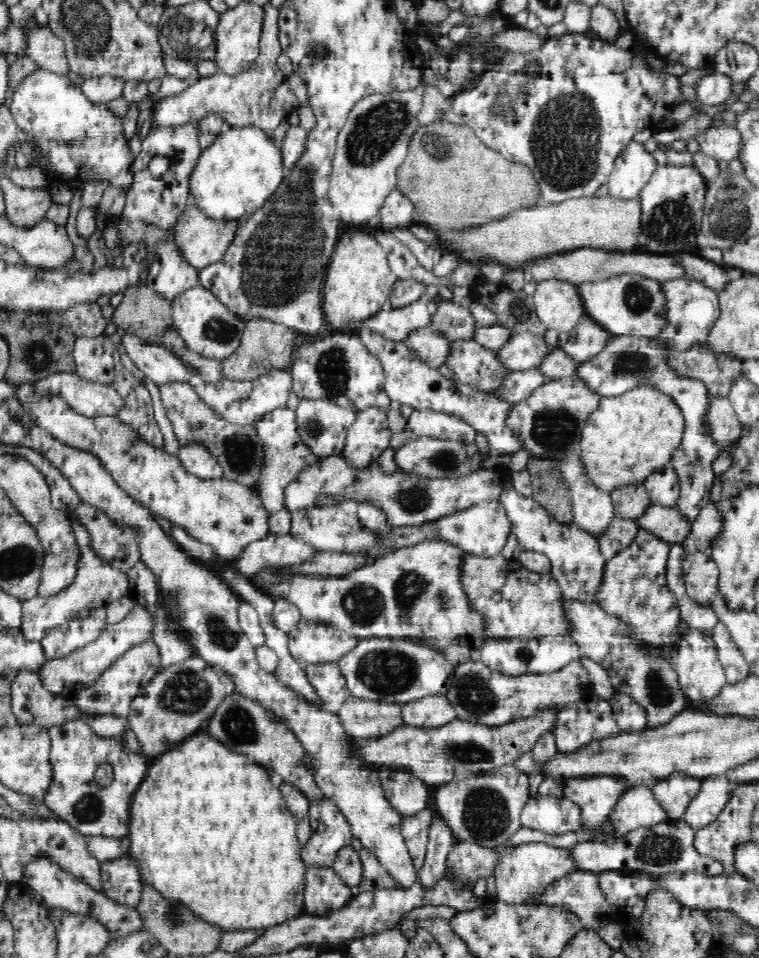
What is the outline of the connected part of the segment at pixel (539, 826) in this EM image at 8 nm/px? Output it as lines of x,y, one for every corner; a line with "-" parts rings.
536,794
523,806
520,822
526,828
559,835
581,827
580,809
564,797

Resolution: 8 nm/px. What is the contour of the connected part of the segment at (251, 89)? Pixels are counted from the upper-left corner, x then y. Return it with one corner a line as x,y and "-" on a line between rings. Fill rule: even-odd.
268,3
267,16
259,38
259,55
250,66
240,73
216,72
209,77
199,77
178,96
162,98
151,108
154,113
152,124
184,125
190,121
199,121
208,114
217,114
231,127
255,126
262,128
272,137
273,130
294,112
300,104
292,93
287,76
280,71
276,58
280,56
280,27
278,27
279,10

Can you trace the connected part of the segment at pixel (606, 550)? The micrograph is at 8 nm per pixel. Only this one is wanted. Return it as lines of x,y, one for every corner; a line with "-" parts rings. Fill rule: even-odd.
619,515
614,516
608,530
597,539
600,553
606,560
610,560
634,542
638,530
640,528
637,526
637,521
622,519

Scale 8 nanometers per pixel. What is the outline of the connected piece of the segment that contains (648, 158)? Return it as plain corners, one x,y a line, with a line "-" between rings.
630,141
613,164
607,180
609,195
624,200
638,199
657,166
652,153
642,143

